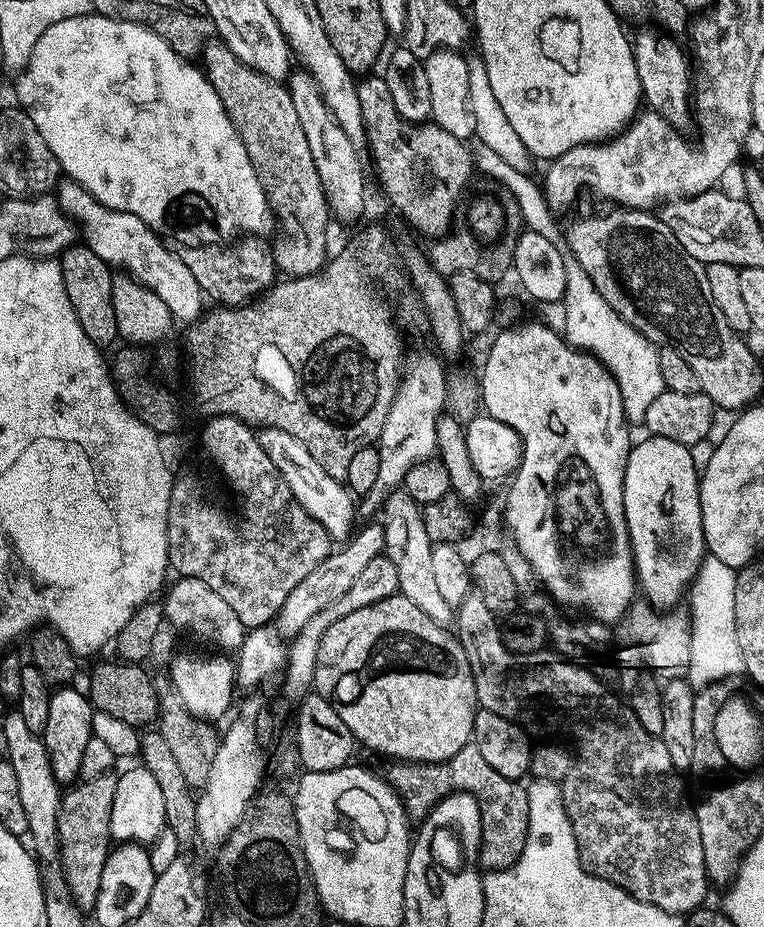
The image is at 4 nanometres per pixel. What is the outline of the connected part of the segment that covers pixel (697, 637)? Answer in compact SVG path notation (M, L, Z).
M708 554L701 560L696 578L690 585L692 641L686 679L696 690L716 680L739 677L744 672L742 650L738 650L738 634L734 626L736 574L737 569L726 566L726 562L718 562L718 558Z

